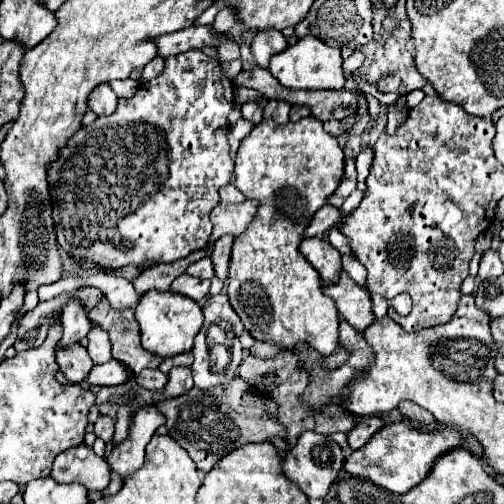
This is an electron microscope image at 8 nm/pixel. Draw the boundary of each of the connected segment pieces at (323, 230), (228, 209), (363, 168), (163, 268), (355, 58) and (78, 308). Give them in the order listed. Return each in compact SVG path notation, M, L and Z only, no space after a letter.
M326 203L320 211L316 211L316 215L314 215L312 223L308 225L304 237L324 237L332 227L338 225L340 217L342 217L340 209Z
M244 201L244 203L236 203L236 205L220 203L216 209L212 209L210 219L214 225L214 231L208 241L208 247L212 247L214 241L222 235L234 235L234 237L240 235L252 221L256 207L258 207L256 201Z
M364 147L360 149L358 157L356 157L356 169L358 169L358 181L366 181L370 167L374 161L374 149L372 147Z
M200 249L198 253L192 253L180 261L174 261L174 263L168 263L168 265L154 265L152 269L146 269L140 273L140 277L136 277L134 287L138 291L140 297L144 297L144 293L148 293L150 289L156 289L156 291L168 291L170 289L170 283L182 275L186 271L186 267L202 257L208 257L212 253L212 249Z
M356 51L356 53L352 53L346 61L344 61L344 77L348 79L350 75L354 75L360 67L362 67L362 61L364 61L364 53L362 51Z
M68 301L68 305L62 311L62 337L56 347L64 349L80 343L80 339L88 335L88 329L92 329L92 323L84 307L78 301Z

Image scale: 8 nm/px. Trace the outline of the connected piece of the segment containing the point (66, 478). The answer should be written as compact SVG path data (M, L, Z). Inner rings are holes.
M86 443L60 453L50 475L58 483L80 483L88 491L102 491L110 483L110 467L106 459L98 457Z

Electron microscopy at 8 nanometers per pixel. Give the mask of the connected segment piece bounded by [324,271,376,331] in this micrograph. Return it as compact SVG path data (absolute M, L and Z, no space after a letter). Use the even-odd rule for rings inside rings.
M342 271L338 283L324 285L324 293L336 301L338 313L356 331L364 331L376 319L372 311L370 293L364 287L360 287L356 281L352 281L348 273Z

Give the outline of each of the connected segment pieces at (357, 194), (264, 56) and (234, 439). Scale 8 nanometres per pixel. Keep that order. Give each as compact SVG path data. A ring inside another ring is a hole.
M356 189L356 191L354 191L354 193L344 201L344 205L340 207L340 209L342 209L342 213L344 213L344 215L352 213L352 211L360 205L360 201L362 201L362 199L364 199L364 191L358 191L358 189Z
M268 29L268 33L256 33L254 41L252 41L252 55L256 59L256 63L262 69L268 69L268 61L272 55L284 51L288 47L286 37L276 31L276 29Z
M236 377L226 387L212 387L202 391L198 387L192 389L192 403L190 395L182 395L176 399L156 401L152 403L164 417L166 427L172 439L176 439L192 457L200 473L208 473L224 455L230 451L248 445L248 443L262 443L272 435L284 437L284 427L276 423L276 405L258 397L252 387Z

